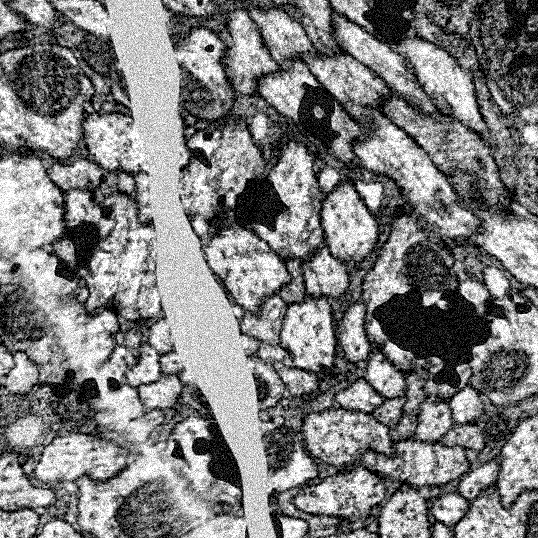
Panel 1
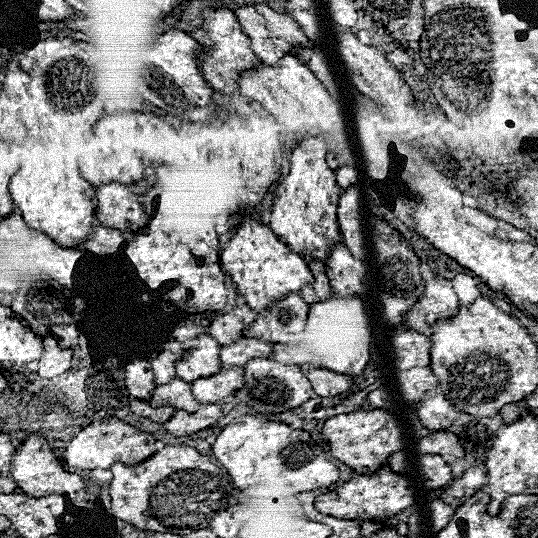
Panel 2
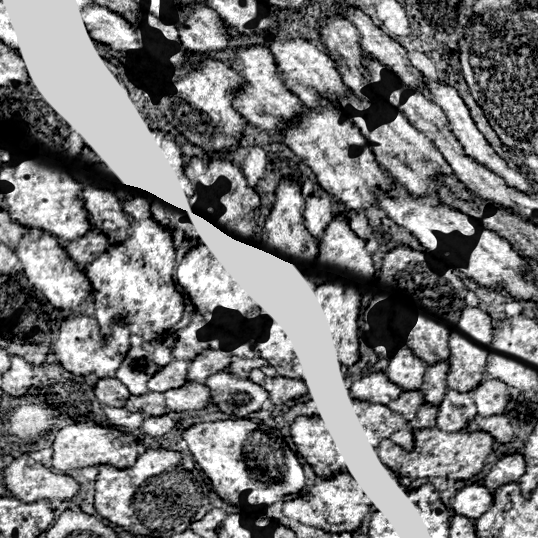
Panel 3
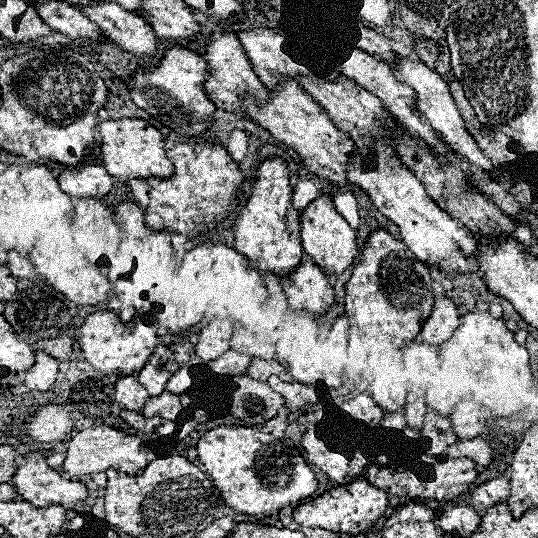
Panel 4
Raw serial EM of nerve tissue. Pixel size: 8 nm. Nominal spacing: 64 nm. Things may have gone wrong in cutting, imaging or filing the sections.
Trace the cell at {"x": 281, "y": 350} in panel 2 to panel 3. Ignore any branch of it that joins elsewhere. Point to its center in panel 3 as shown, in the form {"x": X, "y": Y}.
{"x": 241, "y": 367}

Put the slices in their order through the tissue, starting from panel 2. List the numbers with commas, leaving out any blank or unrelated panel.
2, 1, 4, 3

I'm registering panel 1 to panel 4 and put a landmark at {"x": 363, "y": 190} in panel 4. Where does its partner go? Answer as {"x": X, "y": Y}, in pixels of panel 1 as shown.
{"x": 385, "y": 182}

